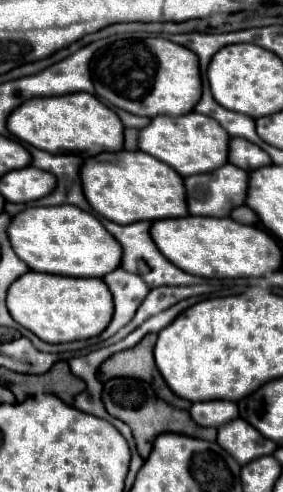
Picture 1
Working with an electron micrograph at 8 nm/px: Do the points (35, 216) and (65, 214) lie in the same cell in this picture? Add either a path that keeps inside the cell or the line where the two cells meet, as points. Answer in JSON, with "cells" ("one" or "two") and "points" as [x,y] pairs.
{"cells":"one","points":[[50,215]]}

